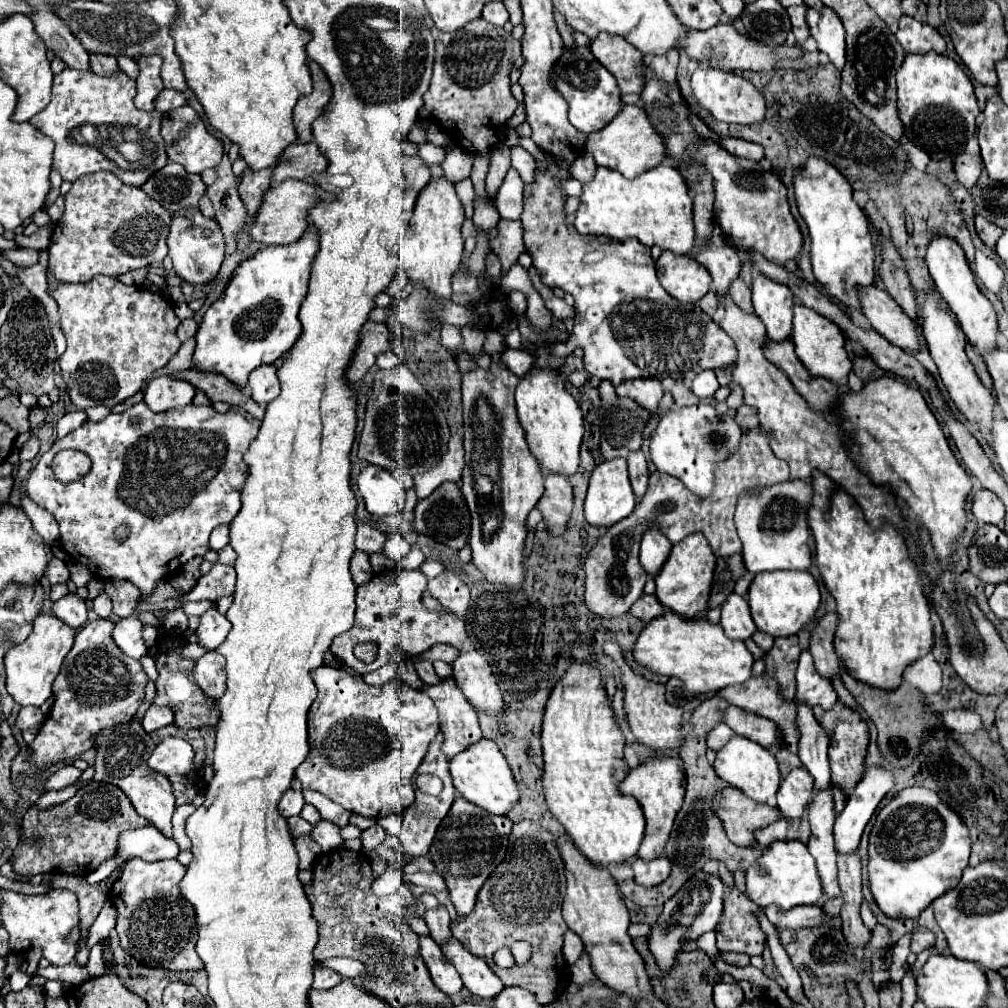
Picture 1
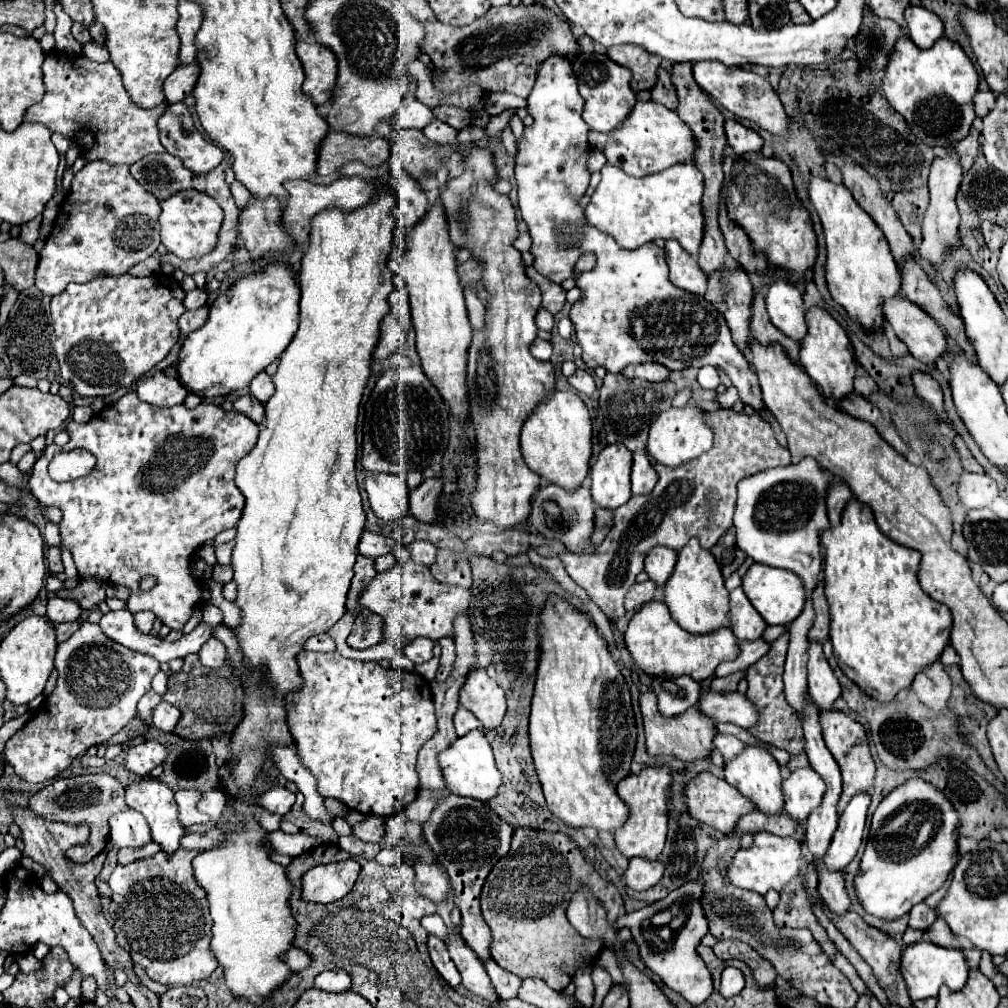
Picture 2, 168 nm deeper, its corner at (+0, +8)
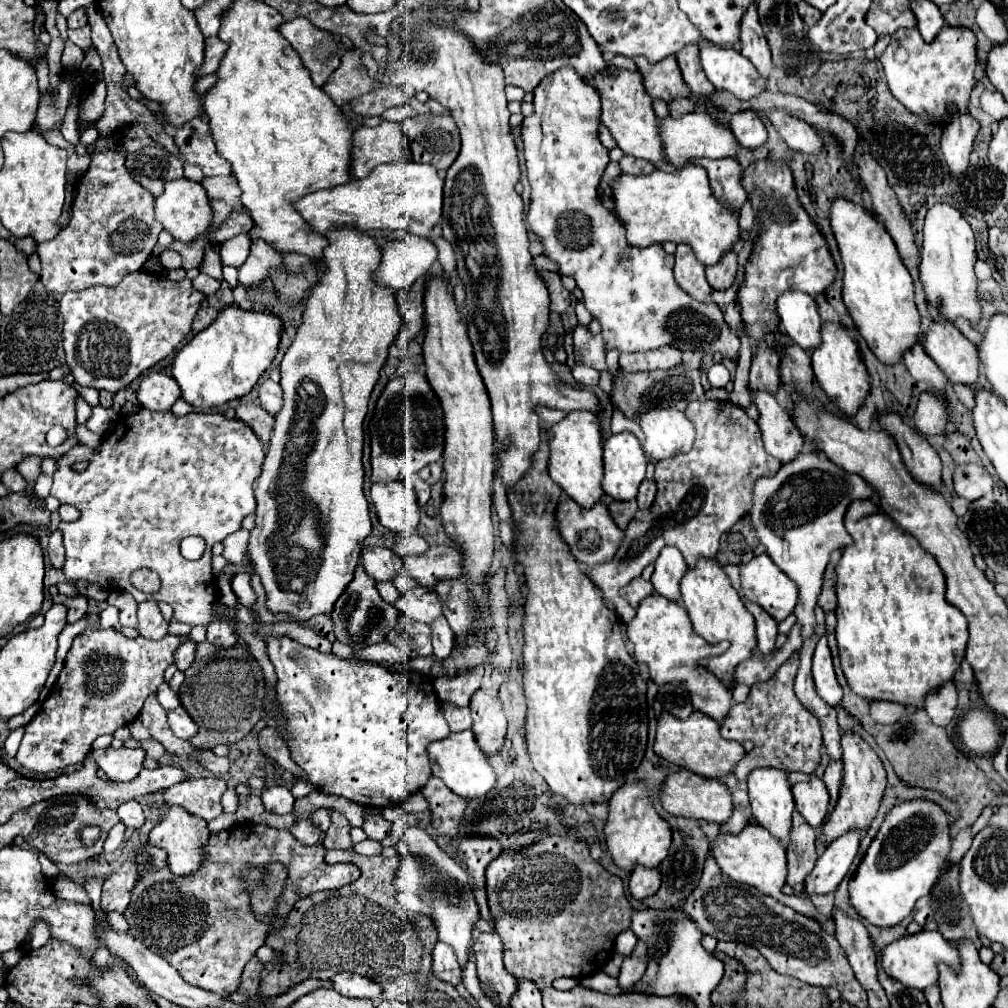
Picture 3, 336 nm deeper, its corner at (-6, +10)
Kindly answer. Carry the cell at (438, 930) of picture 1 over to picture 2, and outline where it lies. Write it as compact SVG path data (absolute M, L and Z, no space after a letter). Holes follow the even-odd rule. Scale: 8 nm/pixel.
M452 928L448 932L448 938L444 940L458 972L462 974L462 984L476 996L488 1000L490 1004L498 1002L498 996L496 992L492 990L492 984L490 984L490 978L480 962L480 958L470 950L470 946L466 946L466 942L462 940L458 928Z

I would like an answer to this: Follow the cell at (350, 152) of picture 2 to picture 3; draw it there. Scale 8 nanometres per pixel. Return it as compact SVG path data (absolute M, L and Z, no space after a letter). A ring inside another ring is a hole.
M382 122L374 128L358 128L354 132L352 176L364 178L376 166L410 160L408 142L398 122Z

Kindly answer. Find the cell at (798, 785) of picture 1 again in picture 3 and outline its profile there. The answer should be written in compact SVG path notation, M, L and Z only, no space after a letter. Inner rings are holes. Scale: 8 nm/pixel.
M814 778L810 782L800 782L792 786L794 800L798 812L806 818L806 822L812 828L820 828L826 814L828 814L828 790L820 778Z

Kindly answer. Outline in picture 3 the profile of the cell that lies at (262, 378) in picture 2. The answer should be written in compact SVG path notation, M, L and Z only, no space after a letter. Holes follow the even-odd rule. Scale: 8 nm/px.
M270 378L264 380L264 384L260 386L260 406L272 416L276 416L280 412L280 408L282 408L282 388L280 388L280 384L272 382Z

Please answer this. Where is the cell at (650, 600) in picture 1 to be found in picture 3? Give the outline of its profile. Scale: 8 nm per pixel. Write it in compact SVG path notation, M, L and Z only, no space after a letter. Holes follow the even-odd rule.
M644 578L632 580L630 584L626 584L626 586L620 590L620 596L622 596L624 600L628 600L630 606L634 606L634 608L636 608L646 596L650 596L650 594L654 594L654 586L652 586L652 582L644 580Z

